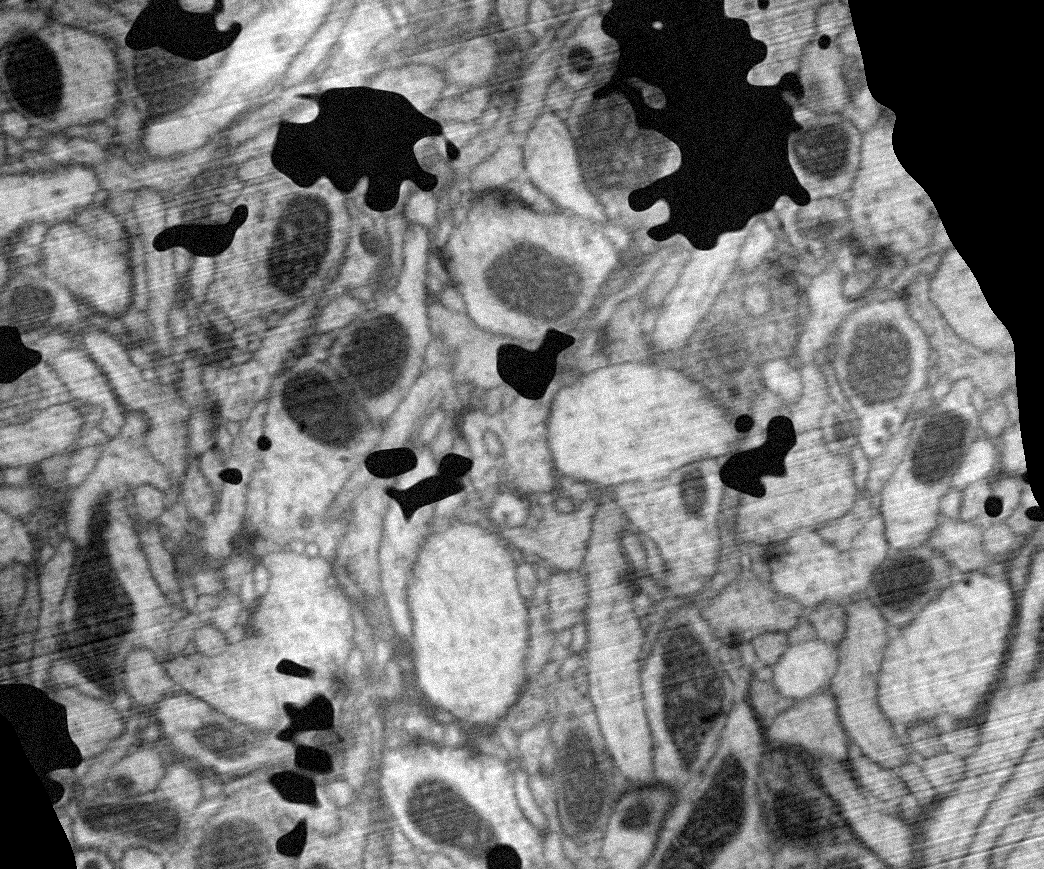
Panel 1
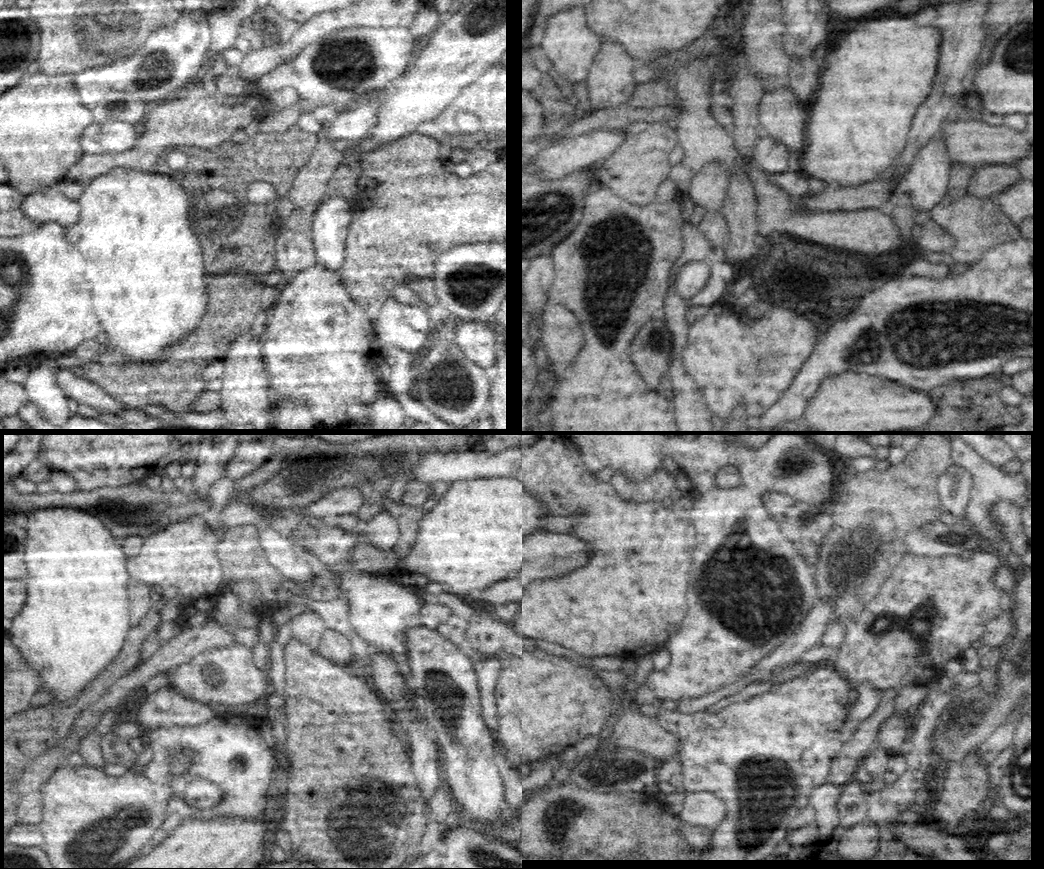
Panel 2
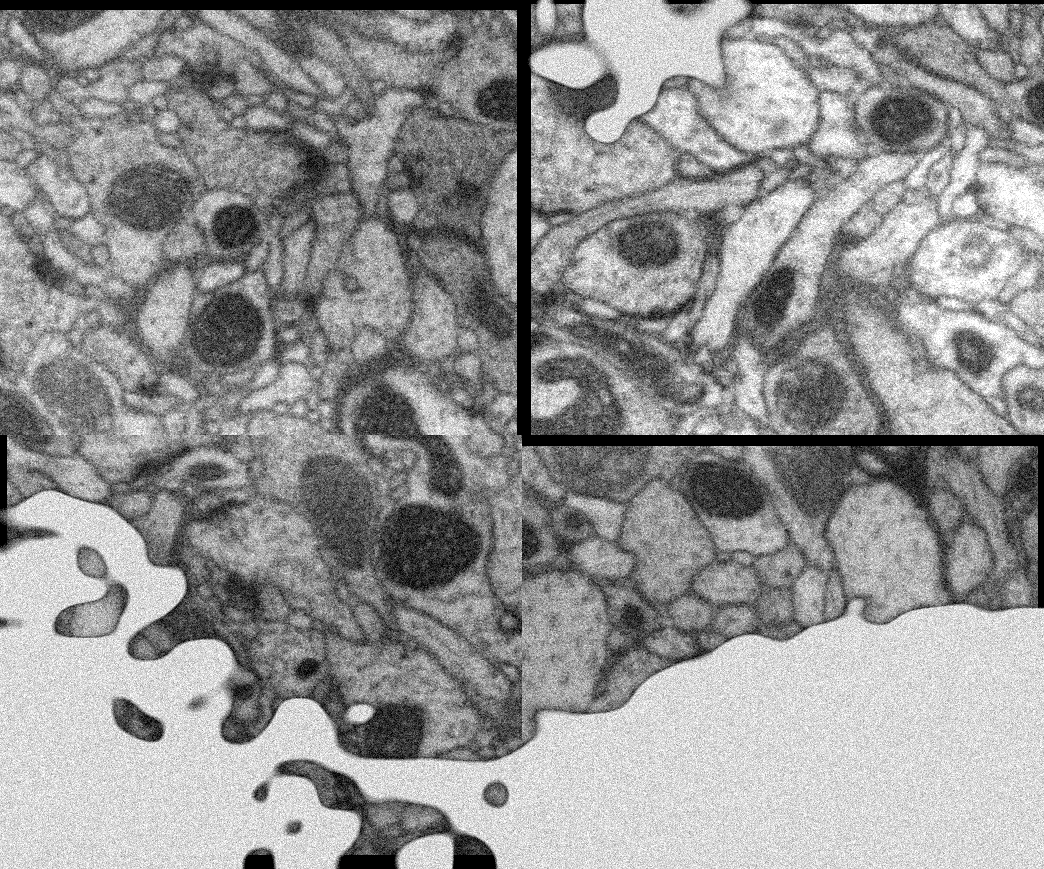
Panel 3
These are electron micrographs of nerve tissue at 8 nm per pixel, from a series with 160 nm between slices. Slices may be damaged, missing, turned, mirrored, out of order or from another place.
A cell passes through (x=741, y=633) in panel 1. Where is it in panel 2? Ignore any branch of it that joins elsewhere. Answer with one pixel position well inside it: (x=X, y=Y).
(x=977, y=224)

